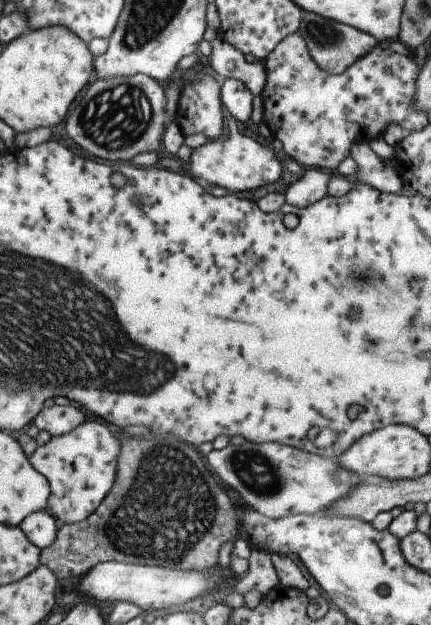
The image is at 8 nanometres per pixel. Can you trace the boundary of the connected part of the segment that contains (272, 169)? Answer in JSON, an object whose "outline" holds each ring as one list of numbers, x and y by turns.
{"outline":[[234,131,225,140,207,141,192,149,187,162,189,165,184,175,191,177,199,184,204,180,211,186,221,186,229,192,247,192,249,189,255,190,266,184,273,184,279,180,283,166,283,161,277,160,276,152,271,152,269,148,251,140,249,136]]}

